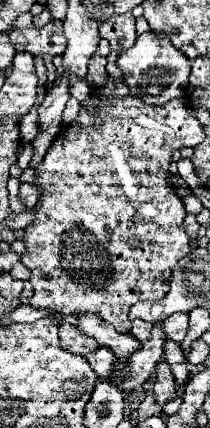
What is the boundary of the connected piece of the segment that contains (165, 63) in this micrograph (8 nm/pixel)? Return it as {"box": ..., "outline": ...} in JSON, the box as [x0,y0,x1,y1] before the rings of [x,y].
{"box":[117,32,191,104],"outline":[[[147,32],[137,36],[137,42],[117,56],[117,66],[123,72],[123,80],[129,86],[129,92],[135,98],[141,98],[145,104],[165,104],[167,100],[185,96],[191,64],[185,54],[175,50],[175,46],[163,38],[163,34]]]}

